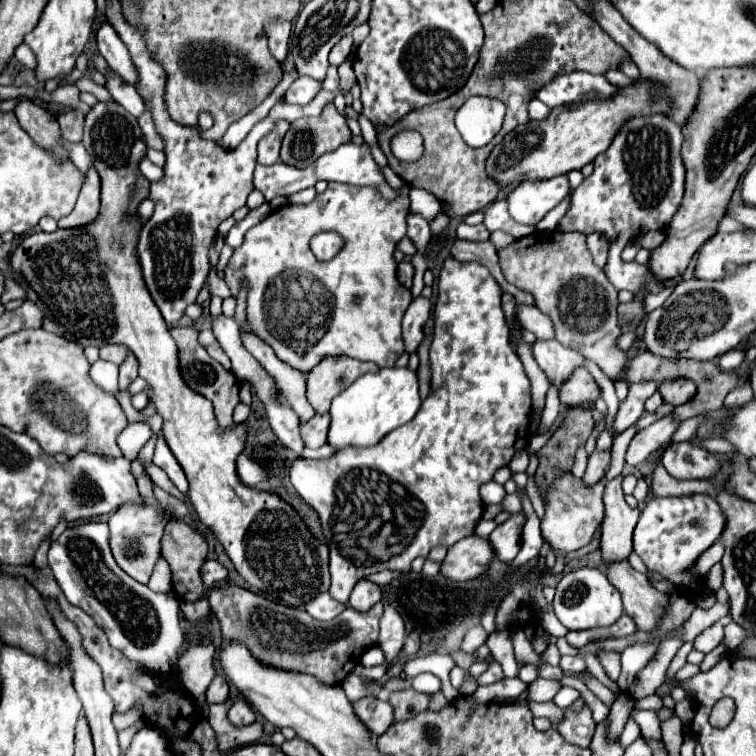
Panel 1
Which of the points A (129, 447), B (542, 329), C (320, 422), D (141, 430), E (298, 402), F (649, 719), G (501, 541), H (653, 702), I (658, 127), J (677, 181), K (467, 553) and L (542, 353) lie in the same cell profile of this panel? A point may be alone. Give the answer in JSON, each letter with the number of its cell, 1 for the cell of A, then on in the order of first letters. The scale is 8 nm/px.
{"A":1,"B":2,"C":3,"D":1,"E":4,"F":5,"G":6,"H":7,"I":8,"J":8,"K":9,"L":10}

